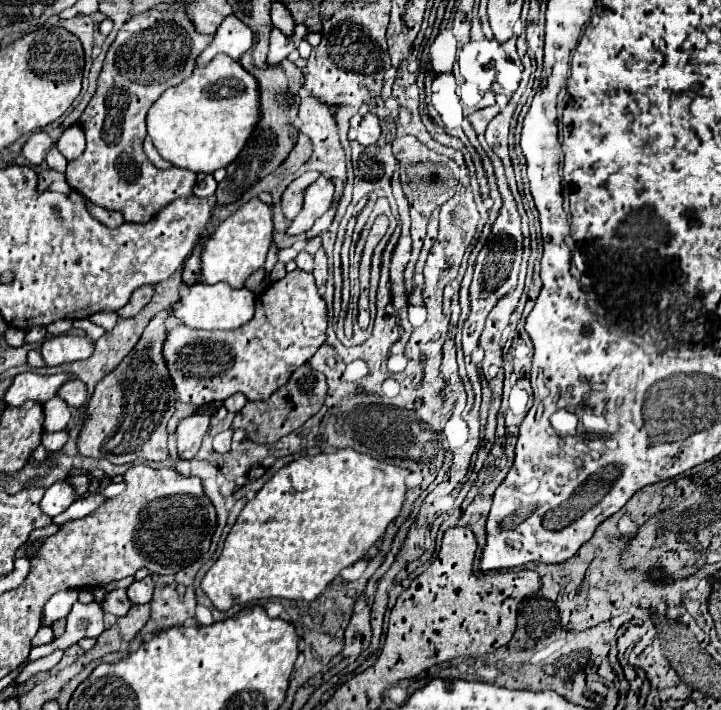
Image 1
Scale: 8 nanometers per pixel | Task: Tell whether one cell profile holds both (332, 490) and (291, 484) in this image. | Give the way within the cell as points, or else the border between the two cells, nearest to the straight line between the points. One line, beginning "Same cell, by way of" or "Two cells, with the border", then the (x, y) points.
Same cell, by way of (312, 477), (295, 480)

